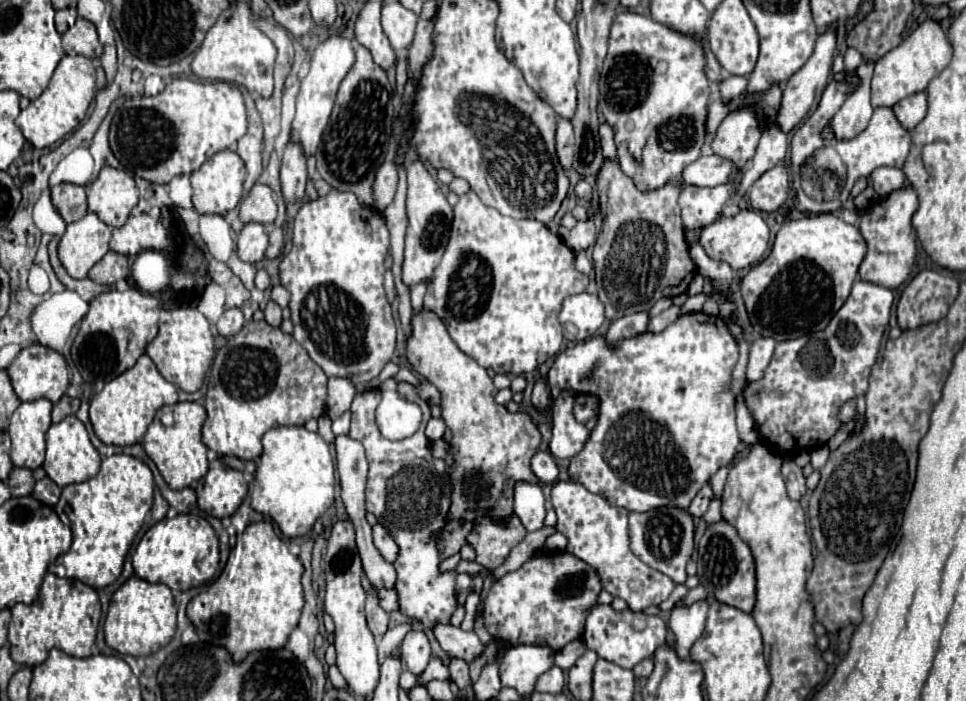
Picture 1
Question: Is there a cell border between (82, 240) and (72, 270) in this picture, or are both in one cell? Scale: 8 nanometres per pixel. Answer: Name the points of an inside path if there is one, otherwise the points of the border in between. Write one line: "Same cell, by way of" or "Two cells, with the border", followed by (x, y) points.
Same cell, by way of (77, 255)

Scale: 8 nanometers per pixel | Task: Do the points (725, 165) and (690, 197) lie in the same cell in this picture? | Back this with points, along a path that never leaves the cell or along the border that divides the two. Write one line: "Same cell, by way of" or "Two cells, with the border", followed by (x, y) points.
Two cells, with the border (682, 187), (720, 186), (724, 185), (725, 182), (728, 182), (728, 179), (731, 176), (735, 176)

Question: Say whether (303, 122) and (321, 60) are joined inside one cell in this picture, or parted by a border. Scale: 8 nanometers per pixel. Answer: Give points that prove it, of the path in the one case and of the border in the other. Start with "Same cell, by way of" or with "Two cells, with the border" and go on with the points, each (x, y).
Same cell, by way of (306, 100), (316, 70)

